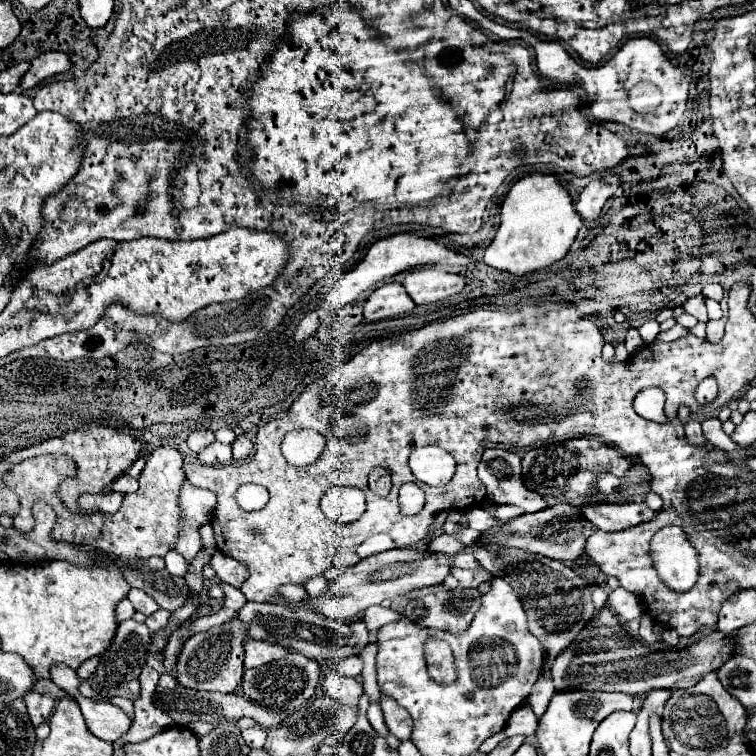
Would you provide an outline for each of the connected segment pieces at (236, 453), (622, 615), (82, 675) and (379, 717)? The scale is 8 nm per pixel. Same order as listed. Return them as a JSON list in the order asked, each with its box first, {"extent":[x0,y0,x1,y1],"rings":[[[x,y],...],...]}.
[{"extent":[231,436,253,460],"rings":[[[239,436],[231,446],[233,446],[233,460],[245,460],[253,452],[253,442],[247,436]]]},{"extent":[609,588,643,622],"rings":[[[617,588],[609,594],[609,606],[611,610],[619,616],[621,622],[629,622],[633,618],[639,618],[643,614],[643,602],[639,602],[639,598],[635,598],[635,594]]]},{"extent":[76,656,101,680],"rings":[[[94,656],[84,661],[81,666],[76,670],[77,676],[81,680],[88,679],[96,670],[101,656]]]},{"extent":[367,702,389,738],"rings":[[[371,702],[369,710],[367,710],[367,718],[369,718],[371,726],[375,728],[375,732],[377,732],[379,736],[383,736],[383,738],[385,738],[385,736],[389,734],[387,726],[385,726],[385,720],[383,720],[383,712],[381,712],[381,708],[379,708],[379,704],[377,704],[377,702]]]}]

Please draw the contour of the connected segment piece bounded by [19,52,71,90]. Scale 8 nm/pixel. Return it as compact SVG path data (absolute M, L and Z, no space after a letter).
M43 52L31 60L31 68L21 78L19 88L29 90L29 88L37 86L39 82L43 82L59 72L69 70L69 66L71 66L71 62L69 62L69 56L65 52Z

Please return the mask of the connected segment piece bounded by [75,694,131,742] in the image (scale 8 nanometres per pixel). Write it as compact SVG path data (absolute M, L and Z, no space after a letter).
M79 694L75 702L79 704L85 716L89 732L105 742L119 740L131 726L131 718L119 706L107 700L91 700Z

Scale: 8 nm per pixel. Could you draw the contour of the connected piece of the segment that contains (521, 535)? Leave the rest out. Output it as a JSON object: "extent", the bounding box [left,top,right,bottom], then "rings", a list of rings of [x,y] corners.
{"extent":[479,504,595,562],"rings":[[[557,504],[553,508],[535,512],[535,514],[517,516],[509,520],[507,524],[503,524],[501,528],[485,532],[479,544],[501,544],[501,546],[511,546],[511,548],[521,548],[525,552],[541,554],[541,556],[561,560],[561,562],[575,562],[577,558],[583,556],[585,544],[593,532],[595,532],[595,526],[591,526],[591,522],[583,518],[581,508]]]}

